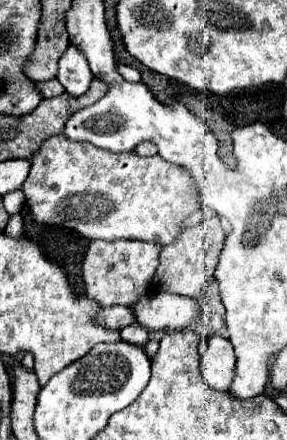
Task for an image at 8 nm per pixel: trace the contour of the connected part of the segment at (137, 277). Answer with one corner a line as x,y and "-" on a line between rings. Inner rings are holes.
91,241
85,259
83,259
83,283
85,283
85,295
97,301
101,307
111,305
125,305
131,307
139,297
147,295
149,283
155,275
155,269
159,265
159,251
161,245
157,243
143,243
143,241

